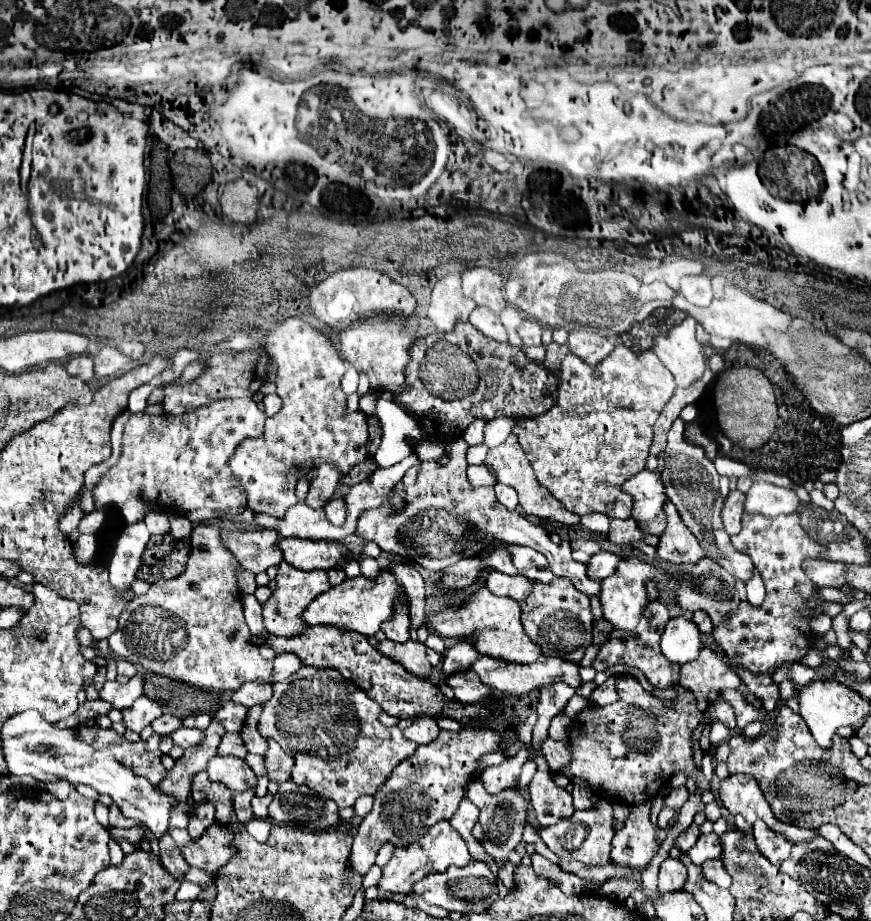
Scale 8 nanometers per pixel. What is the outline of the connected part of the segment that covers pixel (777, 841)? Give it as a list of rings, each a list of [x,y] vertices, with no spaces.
[[[756,820],[756,824],[752,824],[752,834],[756,846],[760,848],[760,854],[768,858],[772,864],[782,864],[790,856],[792,844],[784,836],[772,832],[762,820]]]

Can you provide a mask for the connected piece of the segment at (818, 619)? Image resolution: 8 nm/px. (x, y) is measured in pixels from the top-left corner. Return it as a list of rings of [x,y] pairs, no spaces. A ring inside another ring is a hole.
[[[825,614],[814,616],[811,621],[813,633],[825,634],[832,628],[832,618]]]

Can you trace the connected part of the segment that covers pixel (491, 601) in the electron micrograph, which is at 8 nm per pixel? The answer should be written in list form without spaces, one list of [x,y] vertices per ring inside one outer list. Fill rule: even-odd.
[[[482,588],[466,604],[440,606],[440,610],[436,610],[432,616],[432,626],[436,628],[436,634],[440,634],[442,638],[462,640],[462,638],[474,634],[476,648],[480,654],[488,654],[488,656],[504,660],[504,662],[532,664],[536,658],[540,658],[542,650],[526,636],[522,622],[520,622],[520,614],[522,614],[522,610],[514,600],[506,600],[502,596],[488,592],[488,588]]]

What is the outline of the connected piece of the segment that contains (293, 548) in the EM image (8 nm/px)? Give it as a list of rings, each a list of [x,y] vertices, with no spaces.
[[[280,538],[276,546],[282,550],[284,562],[298,570],[330,570],[340,558],[346,558],[346,548],[324,540],[302,540],[302,538]]]

